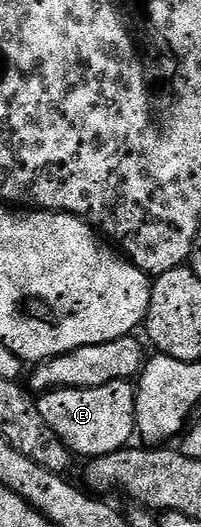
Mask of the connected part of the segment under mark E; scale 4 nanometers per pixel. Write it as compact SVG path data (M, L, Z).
M113 381L104 383L104 387L88 387L87 389L51 389L49 393L41 394L37 398L40 415L44 415L44 423L60 435L71 454L82 456L82 459L112 455L112 451L120 451L135 440L136 430L136 395L135 386L130 381Z

